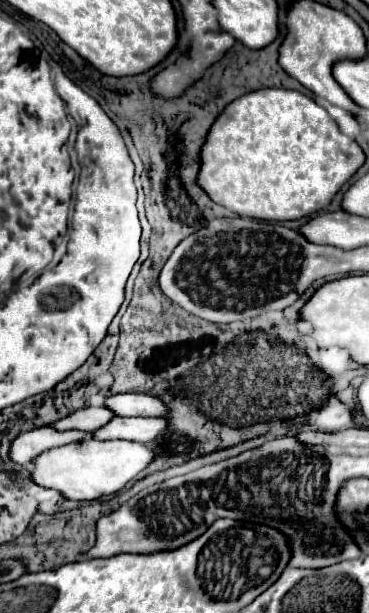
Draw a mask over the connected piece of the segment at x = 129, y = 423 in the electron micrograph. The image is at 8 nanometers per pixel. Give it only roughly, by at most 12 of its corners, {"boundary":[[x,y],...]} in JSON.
{"boundary":[[113,416],[93,432],[95,440],[153,442],[163,418]]}

